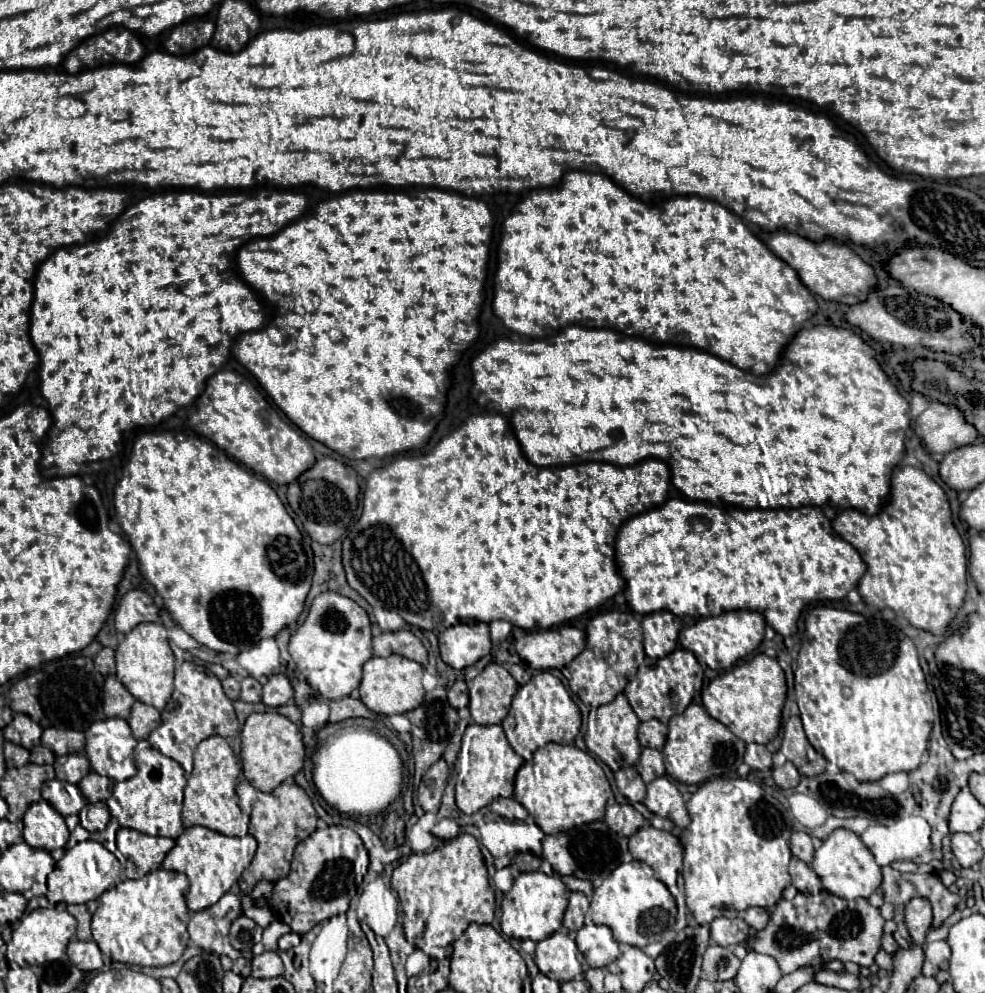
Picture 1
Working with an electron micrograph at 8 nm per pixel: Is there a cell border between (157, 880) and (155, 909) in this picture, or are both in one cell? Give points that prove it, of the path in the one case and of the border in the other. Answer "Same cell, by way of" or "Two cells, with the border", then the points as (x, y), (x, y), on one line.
Same cell, by way of (147, 896)

